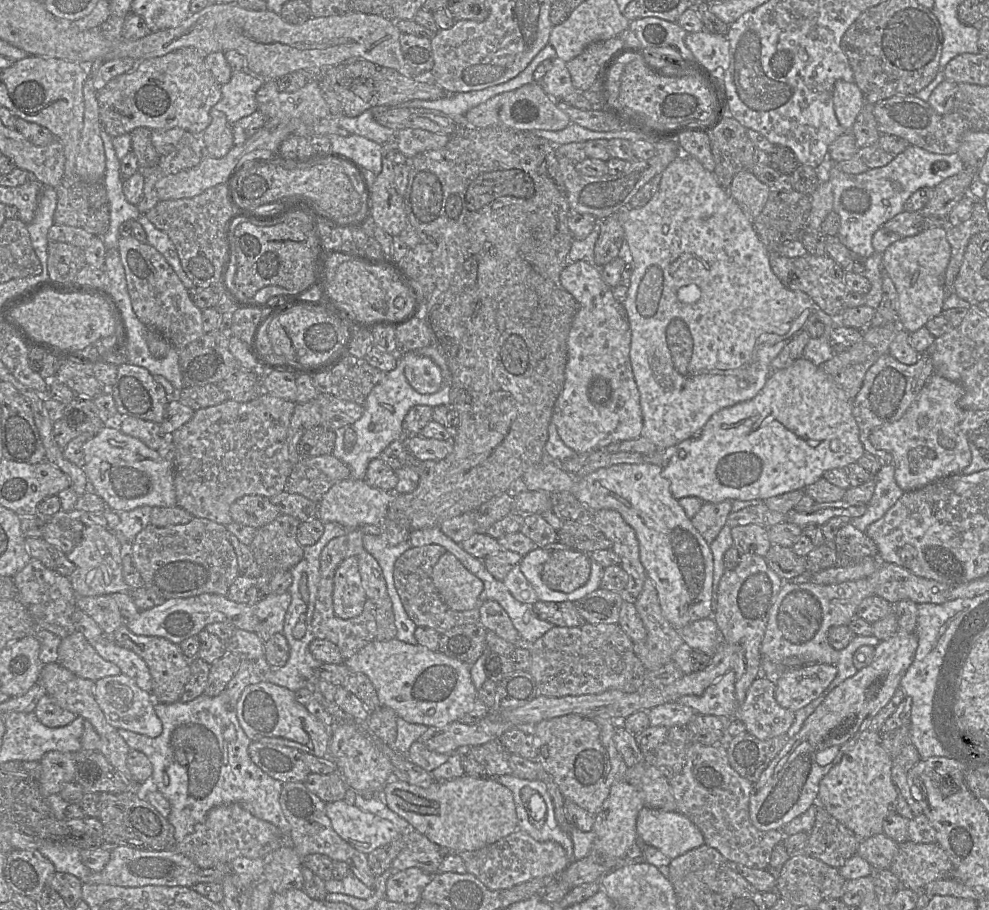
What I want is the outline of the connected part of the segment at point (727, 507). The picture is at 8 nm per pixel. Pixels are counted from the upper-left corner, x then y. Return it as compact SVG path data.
M732 500L720 503L704 502L700 510L691 518L693 526L708 544L718 536L732 512Z

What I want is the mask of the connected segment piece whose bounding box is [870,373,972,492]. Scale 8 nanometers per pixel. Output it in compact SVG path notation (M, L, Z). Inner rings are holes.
M934 373L899 420L871 433L872 444L892 455L895 481L904 492L920 489L950 475L961 474L970 464L970 434L961 429L961 422L968 410L958 405L963 394L961 385Z

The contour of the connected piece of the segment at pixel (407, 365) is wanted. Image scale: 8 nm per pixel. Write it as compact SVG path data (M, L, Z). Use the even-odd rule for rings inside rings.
M406 352L402 356L404 374L411 387L420 394L433 394L442 386L439 366L427 356Z

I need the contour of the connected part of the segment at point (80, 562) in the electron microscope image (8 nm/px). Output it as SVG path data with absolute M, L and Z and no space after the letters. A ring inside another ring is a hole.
M99 525L85 526L79 544L68 554L67 558L75 565L69 579L72 588L79 597L96 597L113 595L119 592L130 592L122 574L122 557L125 548L115 533Z

